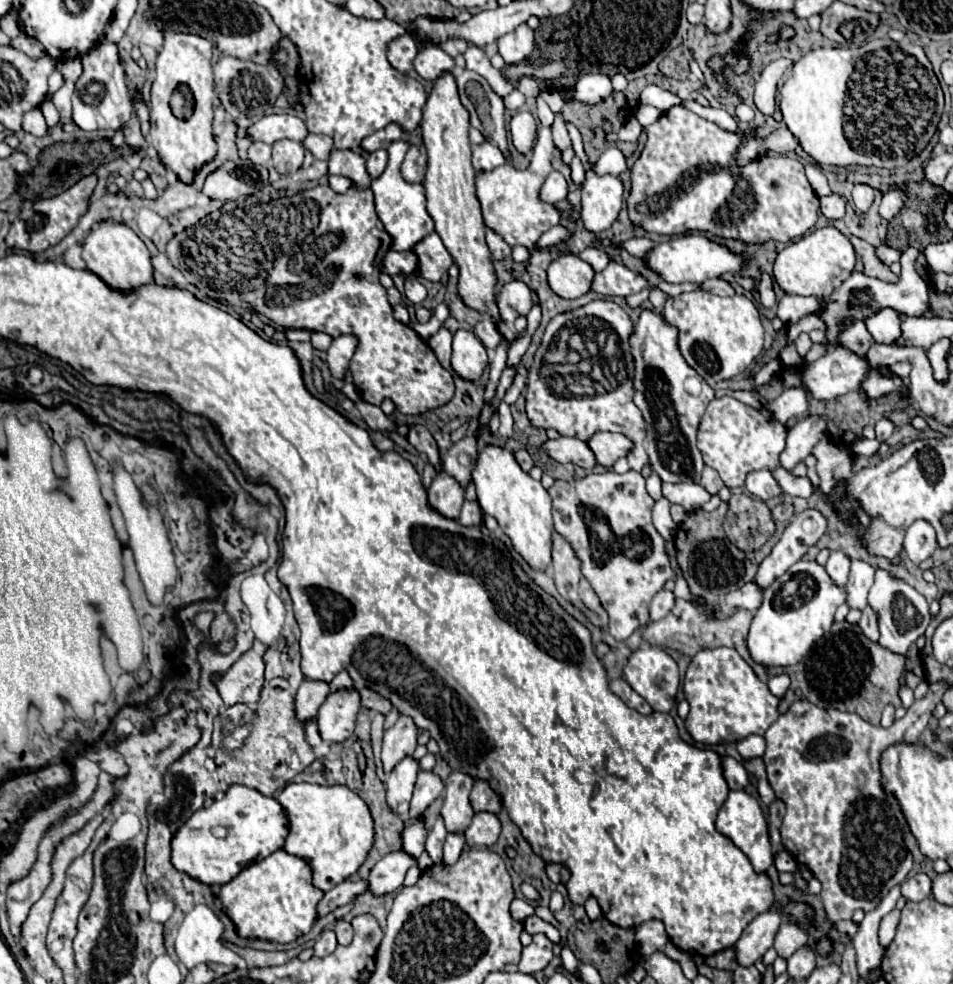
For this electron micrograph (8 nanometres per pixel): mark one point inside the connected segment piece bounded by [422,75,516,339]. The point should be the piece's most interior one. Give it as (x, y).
(451, 189)

